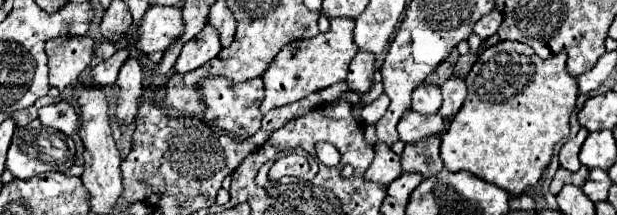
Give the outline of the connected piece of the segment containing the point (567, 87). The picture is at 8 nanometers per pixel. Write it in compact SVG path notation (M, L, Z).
M497 42L497 44L485 48L485 50L479 54L477 62L473 64L471 72L469 72L467 78L465 78L465 84L467 84L467 98L465 98L465 102L463 102L459 114L451 120L447 132L443 134L443 140L441 140L441 158L443 158L443 164L445 164L445 168L451 170L451 172L467 170L467 172L471 172L471 174L475 174L475 176L479 176L479 178L491 182L491 184L497 184L499 188L507 190L511 196L521 196L527 186L535 186L537 180L541 178L543 168L551 162L553 146L555 146L559 140L563 140L563 138L569 136L569 116L571 116L571 112L573 112L573 108L575 108L575 100L577 100L579 86L577 86L577 80L567 72L567 54L561 52L561 54L557 54L557 56L549 58L549 60L543 60L543 58L539 58L539 56L531 50L531 46L527 46L527 44L521 44L521 42Z

